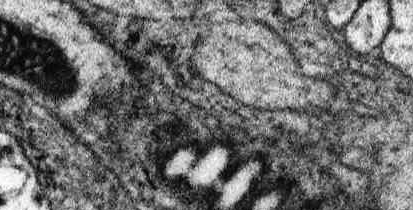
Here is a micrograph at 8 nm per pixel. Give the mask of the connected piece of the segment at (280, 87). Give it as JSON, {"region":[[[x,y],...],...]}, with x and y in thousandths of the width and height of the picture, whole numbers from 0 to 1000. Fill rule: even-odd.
{"region":[[[584,95],[584,114],[574,114],[574,162],[564,152],[564,171],[540,152],[540,105],[530,105],[525,152],[506,152],[501,181],[487,181],[482,238],[458,267],[458,295],[477,362],[511,381],[540,438],[559,448],[588,495],[617,495],[622,514],[763,533],[797,524],[811,476],[806,448],[797,457],[797,400],[734,362],[695,210],[613,95]]]}

